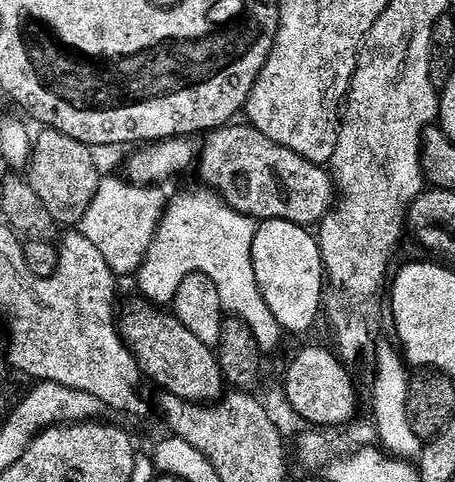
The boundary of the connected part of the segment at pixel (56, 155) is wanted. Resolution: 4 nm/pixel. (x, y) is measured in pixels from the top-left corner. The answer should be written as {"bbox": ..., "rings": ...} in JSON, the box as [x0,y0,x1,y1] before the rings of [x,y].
{"bbox":[27,129,99,225],"rings":[[[56,129],[36,132],[27,166],[29,190],[35,193],[38,202],[45,206],[54,221],[61,222],[62,219],[65,223],[71,223],[67,225],[76,224],[95,197],[99,172],[92,154],[94,152],[88,142],[82,141],[76,134]]]}

